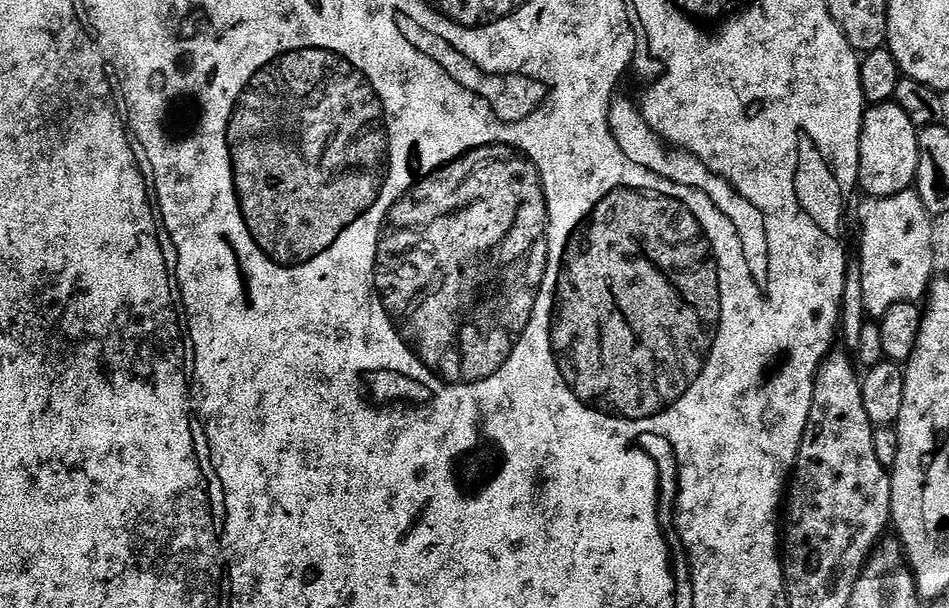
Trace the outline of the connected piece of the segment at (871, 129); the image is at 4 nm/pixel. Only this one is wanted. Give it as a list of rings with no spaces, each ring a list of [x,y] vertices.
[[[885,102],[869,107],[864,113],[864,129],[860,135],[859,187],[869,192],[869,197],[883,198],[907,192],[915,185],[916,171],[920,169],[922,149],[917,121],[905,108],[895,102]]]

